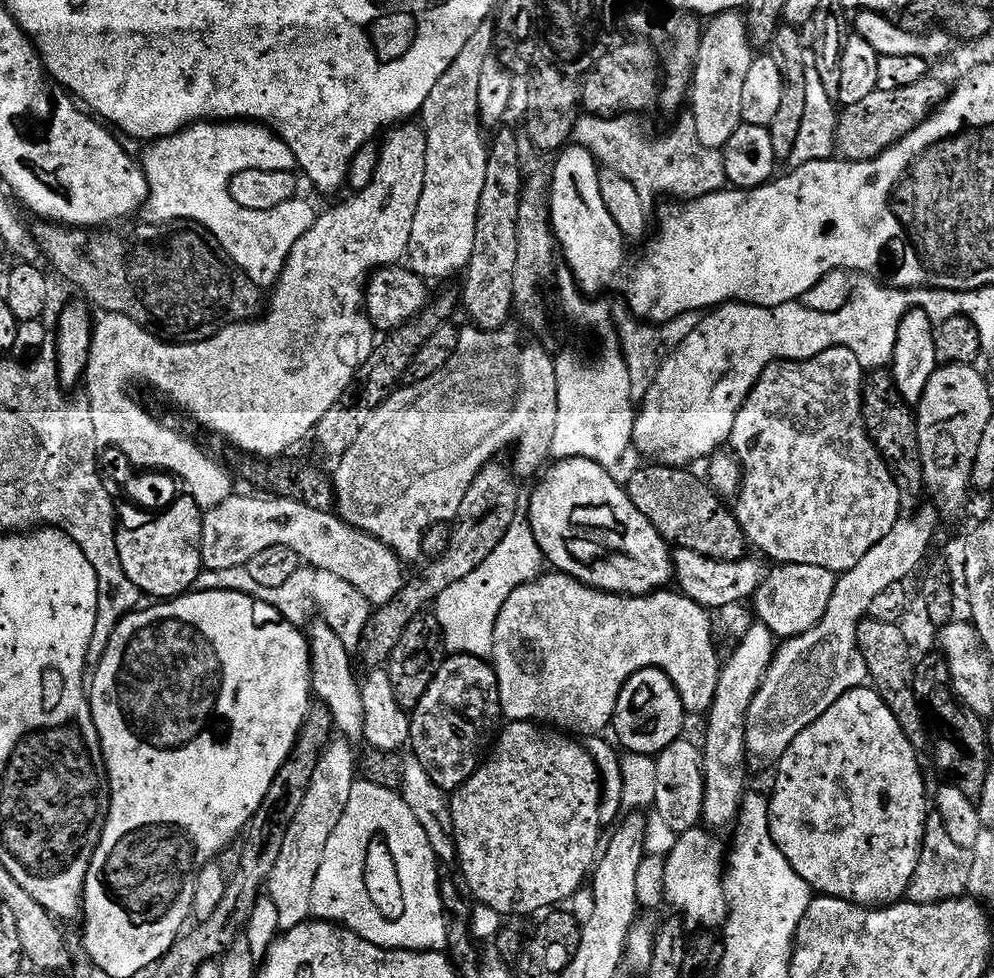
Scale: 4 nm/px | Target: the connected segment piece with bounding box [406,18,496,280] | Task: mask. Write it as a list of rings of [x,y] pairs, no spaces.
[[[489,18],[482,22],[482,26],[474,32],[465,46],[462,46],[461,53],[431,90],[420,111],[420,124],[427,134],[426,182],[422,198],[419,199],[418,210],[415,211],[406,258],[412,271],[425,280],[446,278],[465,271],[474,250],[480,196],[483,194],[489,160],[488,140],[484,138],[486,132],[478,110],[478,89],[482,69],[495,49],[495,36],[495,21]]]

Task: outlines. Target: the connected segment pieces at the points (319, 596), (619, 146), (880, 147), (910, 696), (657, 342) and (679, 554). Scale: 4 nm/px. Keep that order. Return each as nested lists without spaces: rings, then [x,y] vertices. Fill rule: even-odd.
[[[247,565],[234,567],[227,570],[203,569],[198,578],[195,579],[193,589],[197,592],[242,592],[248,596],[253,596],[259,603],[268,604],[283,619],[290,624],[301,625],[305,614],[310,614],[318,610],[323,621],[338,634],[344,646],[350,653],[357,653],[360,649],[361,636],[365,632],[370,617],[374,611],[374,606],[368,599],[350,583],[342,580],[336,574],[326,570],[318,570],[311,566],[302,566],[298,573],[294,574],[283,586],[268,587],[259,585],[251,577]]]
[[[684,112],[676,128],[656,143],[650,142],[641,128],[641,120],[636,114],[614,117],[582,114],[572,131],[572,140],[577,147],[587,149],[601,165],[622,174],[647,206],[653,205],[657,196],[664,194],[687,202],[727,187],[723,151],[702,144],[690,112]]]
[[[929,74],[914,85],[903,86],[898,90],[877,91],[870,94],[870,98],[862,98],[862,102],[847,105],[839,113],[837,122],[836,146],[839,155],[853,162],[873,160],[881,156],[887,148],[894,146],[903,136],[914,131],[950,95],[949,85],[935,80],[934,76]]]
[[[865,618],[857,626],[857,644],[866,660],[871,687],[886,702],[890,714],[894,714],[898,726],[902,726],[906,738],[917,750],[924,750],[927,744],[929,747],[930,728],[914,690],[916,666],[910,660],[909,647],[906,646],[900,625]]]
[[[620,299],[612,303],[611,314],[619,334],[620,348],[630,370],[633,399],[642,402],[658,376],[658,370],[670,355],[698,328],[703,317],[698,312],[684,312],[666,324],[654,324],[640,320],[633,315],[627,301]]]
[[[676,548],[673,551],[674,578],[679,591],[694,603],[714,612],[726,604],[749,601],[767,576],[765,561],[756,556],[747,556],[734,562],[706,558],[694,550]]]

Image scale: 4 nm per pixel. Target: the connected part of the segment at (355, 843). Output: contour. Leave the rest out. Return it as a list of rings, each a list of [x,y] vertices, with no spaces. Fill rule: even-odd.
[[[361,779],[350,790],[346,814],[342,814],[342,822],[334,826],[334,834],[330,834],[330,842],[326,842],[326,854],[322,854],[322,866],[318,869],[318,878],[314,878],[314,894],[310,894],[312,916],[348,928],[379,948],[444,952],[450,920],[440,897],[439,867],[430,838],[426,838],[426,830],[422,830],[418,818],[414,818],[414,810],[406,806],[403,795]]]

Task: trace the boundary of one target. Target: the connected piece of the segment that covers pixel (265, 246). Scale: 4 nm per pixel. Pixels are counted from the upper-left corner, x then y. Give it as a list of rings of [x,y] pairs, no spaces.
[[[220,188],[220,204],[216,204],[216,208],[212,208],[212,216],[204,216],[199,227],[220,243],[228,257],[252,279],[253,285],[257,289],[271,289],[280,279],[282,270],[296,243],[314,226],[317,215],[317,209],[312,209],[303,198],[282,202],[282,206],[274,206],[274,210],[246,210],[242,206],[238,206],[238,202],[234,202],[228,188]]]

